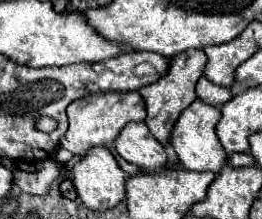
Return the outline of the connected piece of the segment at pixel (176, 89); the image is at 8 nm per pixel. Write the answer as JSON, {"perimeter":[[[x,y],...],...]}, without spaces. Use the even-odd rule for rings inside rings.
{"perimeter":[[[188,49],[180,55],[174,57],[174,61],[170,63],[170,71],[166,77],[160,77],[154,85],[146,85],[140,89],[140,95],[146,103],[146,125],[150,127],[152,135],[166,147],[170,143],[170,133],[174,129],[174,123],[178,121],[180,113],[192,103],[196,101],[196,81],[204,75],[204,65],[206,65],[206,55],[202,49]]]}

